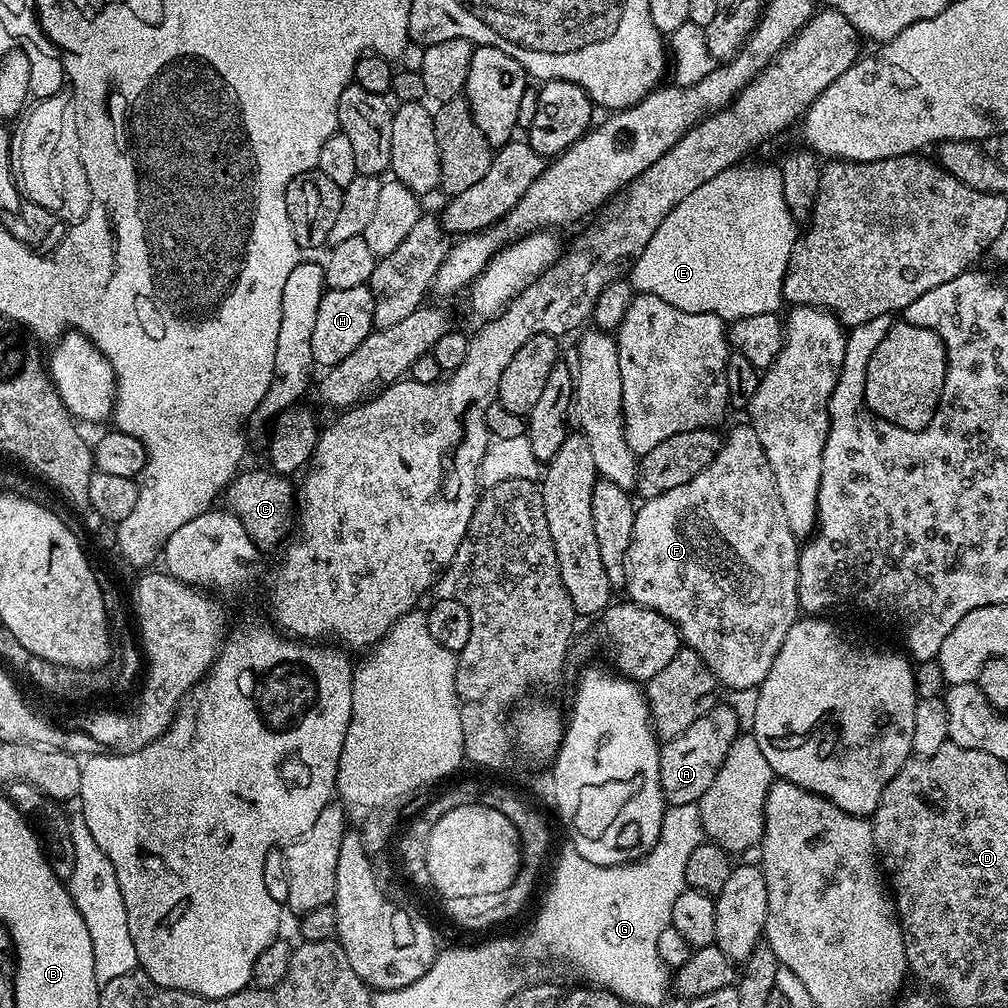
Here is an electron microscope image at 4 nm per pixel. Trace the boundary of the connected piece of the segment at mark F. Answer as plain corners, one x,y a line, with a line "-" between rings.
743,422
729,436
723,437
718,454
702,474
690,478
686,486
674,486
674,490
666,490
666,494
658,494
658,498
643,501
637,507
634,518
634,534
630,538
630,550
624,559
624,582
627,599
634,604
662,614
680,632
680,639
689,648
693,648
706,662
706,666
716,676
725,689
759,688
761,682
770,674
770,666
786,638
790,634
790,626
801,615
802,609
798,598
798,562
801,545
798,538
790,530
790,522
786,522
786,513
782,511
782,498
778,498
778,486
774,486
774,470
770,470
770,462
766,462
766,450
762,450
762,442
758,442
758,434
751,423

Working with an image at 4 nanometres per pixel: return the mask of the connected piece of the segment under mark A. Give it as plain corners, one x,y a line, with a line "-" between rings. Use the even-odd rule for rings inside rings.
718,702
709,712
702,714
702,718
698,718
698,722
694,722
694,726
682,730
682,734
678,734
672,740
663,741
660,750
660,785
664,791
665,801
669,805
695,804
700,801
706,794
706,790
710,790
710,786
726,758
726,750
730,750
734,738
741,735
741,732
740,719
734,714
734,710
727,702

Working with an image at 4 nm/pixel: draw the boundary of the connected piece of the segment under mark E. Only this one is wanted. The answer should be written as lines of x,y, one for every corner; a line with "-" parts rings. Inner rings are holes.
747,164
727,168
722,170
722,174
710,178
710,182
702,182
702,186
698,186
698,190
694,190
694,194
686,194
686,198
682,198
682,202
678,202
678,206
674,206
674,210
670,210
670,214
666,214
662,226
658,226
658,230
654,230
654,238
650,238
650,242
646,242
646,250
642,250
638,262
634,262
632,267
630,283
637,293
654,294
658,298
662,298
662,302
670,302
670,306
678,306
678,310
686,310
690,314
716,314
725,322
731,322
738,318
750,318
754,314
776,312
779,309
779,304
782,304
784,275
788,269
792,248
798,239
798,224
793,220
786,204
786,194
783,190
779,167
759,168
756,164

